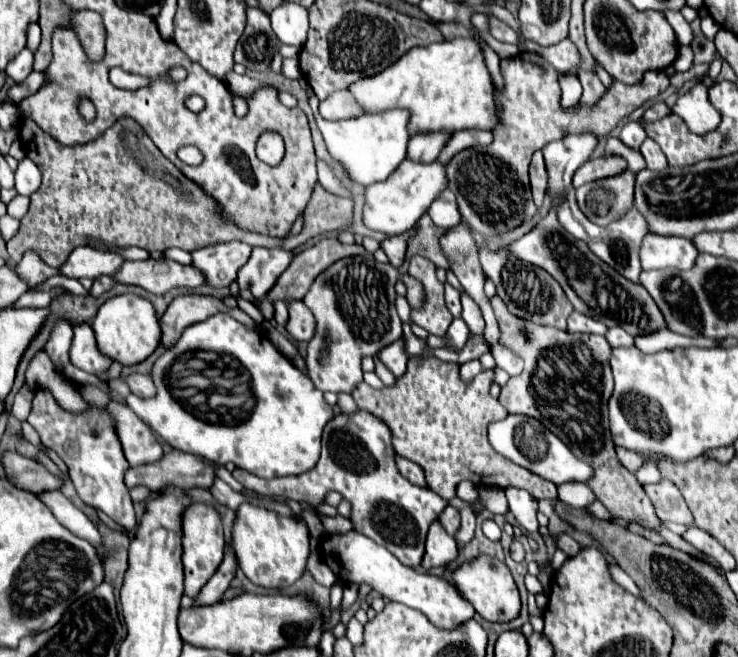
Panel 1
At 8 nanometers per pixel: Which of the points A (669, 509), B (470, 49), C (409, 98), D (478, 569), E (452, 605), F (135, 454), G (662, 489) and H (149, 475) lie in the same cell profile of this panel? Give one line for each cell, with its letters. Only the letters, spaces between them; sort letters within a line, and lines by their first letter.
A G
B C
D
E
F
H

